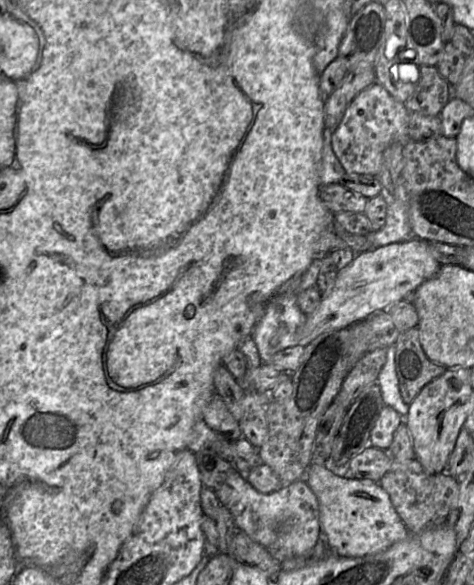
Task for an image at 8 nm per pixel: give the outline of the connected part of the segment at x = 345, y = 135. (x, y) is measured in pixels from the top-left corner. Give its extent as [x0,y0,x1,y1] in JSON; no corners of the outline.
[332,82,410,175]

